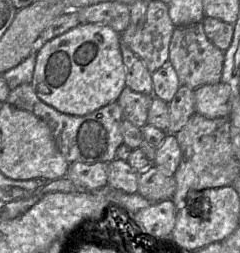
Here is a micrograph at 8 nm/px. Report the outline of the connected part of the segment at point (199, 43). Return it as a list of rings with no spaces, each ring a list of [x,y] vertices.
[[[202,22],[175,28],[170,41],[168,61],[177,73],[180,86],[185,85],[195,90],[221,82],[224,52],[207,38]]]

